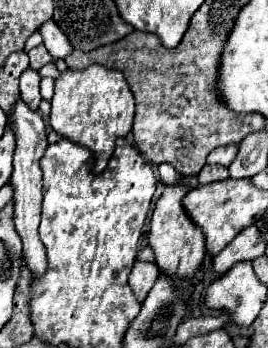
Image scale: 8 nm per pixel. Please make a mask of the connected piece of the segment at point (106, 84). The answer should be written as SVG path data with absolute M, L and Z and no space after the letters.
M91 65L85 71L69 69L55 81L55 95L51 99L51 125L53 129L79 145L93 151L93 173L99 175L115 149L119 137L127 137L133 127L135 99L121 71L103 65Z

